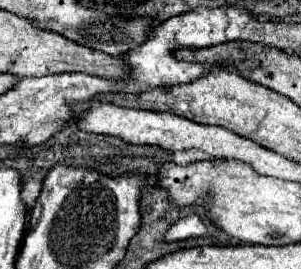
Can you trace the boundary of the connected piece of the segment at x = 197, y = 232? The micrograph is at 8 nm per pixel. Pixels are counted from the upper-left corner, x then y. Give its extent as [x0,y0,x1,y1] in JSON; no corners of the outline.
[164,213,208,243]

